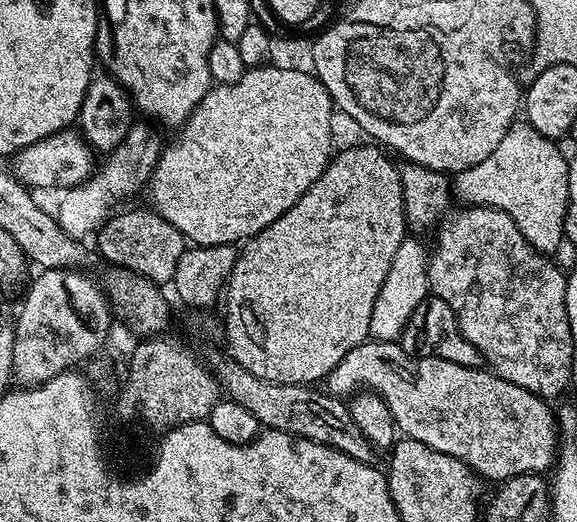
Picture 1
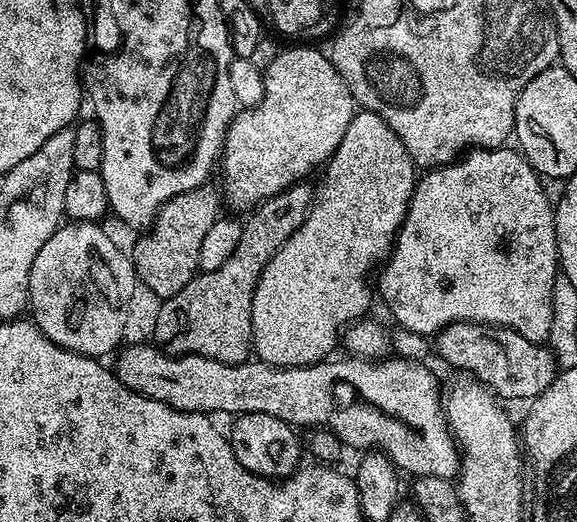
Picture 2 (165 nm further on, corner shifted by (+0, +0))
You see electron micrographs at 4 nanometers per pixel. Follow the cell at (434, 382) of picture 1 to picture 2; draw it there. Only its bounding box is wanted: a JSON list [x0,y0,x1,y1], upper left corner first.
[115,343,460,480]

